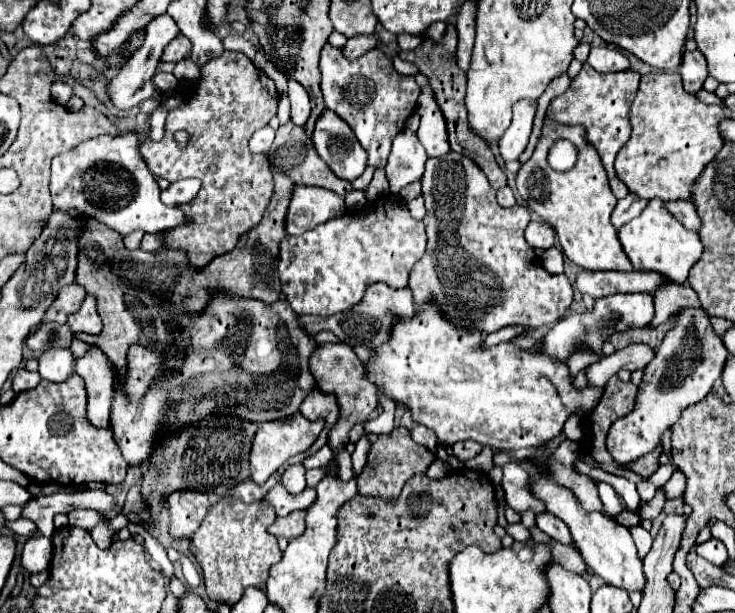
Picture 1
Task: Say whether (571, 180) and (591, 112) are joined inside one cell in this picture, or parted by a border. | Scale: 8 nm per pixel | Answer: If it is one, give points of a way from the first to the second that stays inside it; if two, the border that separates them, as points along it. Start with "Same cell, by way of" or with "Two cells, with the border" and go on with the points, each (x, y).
Two cells, with the border (545, 118), (562, 125), (579, 125), (586, 130), (587, 140), (600, 154), (612, 193), (614, 193), (617, 199)

